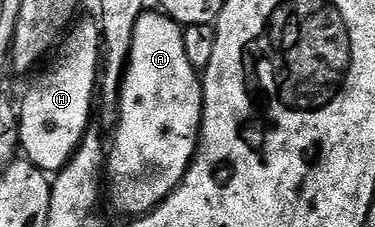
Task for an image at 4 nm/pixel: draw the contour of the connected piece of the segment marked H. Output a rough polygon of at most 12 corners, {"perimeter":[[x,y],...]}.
{"perimeter":[[100,24],[70,28],[18,108],[22,154],[63,170],[92,122]]}

